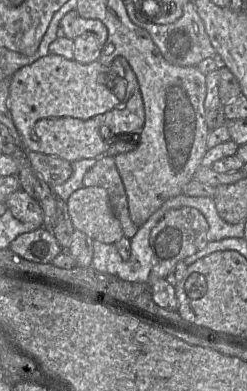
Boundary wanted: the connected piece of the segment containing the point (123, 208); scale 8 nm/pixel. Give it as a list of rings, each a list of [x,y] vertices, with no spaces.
[[[103,155],[96,159],[95,164],[85,173],[82,184],[86,187],[102,187],[107,191],[124,237],[131,239],[139,227],[130,218],[127,194],[114,157]]]

